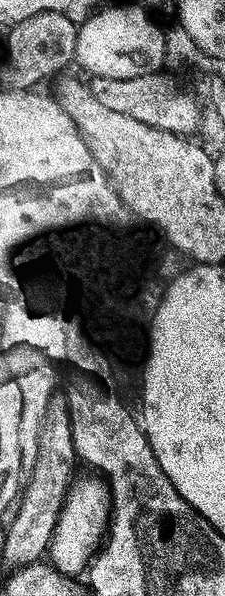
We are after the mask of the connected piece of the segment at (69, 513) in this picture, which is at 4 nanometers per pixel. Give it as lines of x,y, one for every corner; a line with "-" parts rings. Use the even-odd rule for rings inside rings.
75,479
60,504
61,512
55,526
54,540
50,543
48,560
55,570
71,578
81,577
81,572
83,575
89,569
108,536
111,491
101,479
98,480

